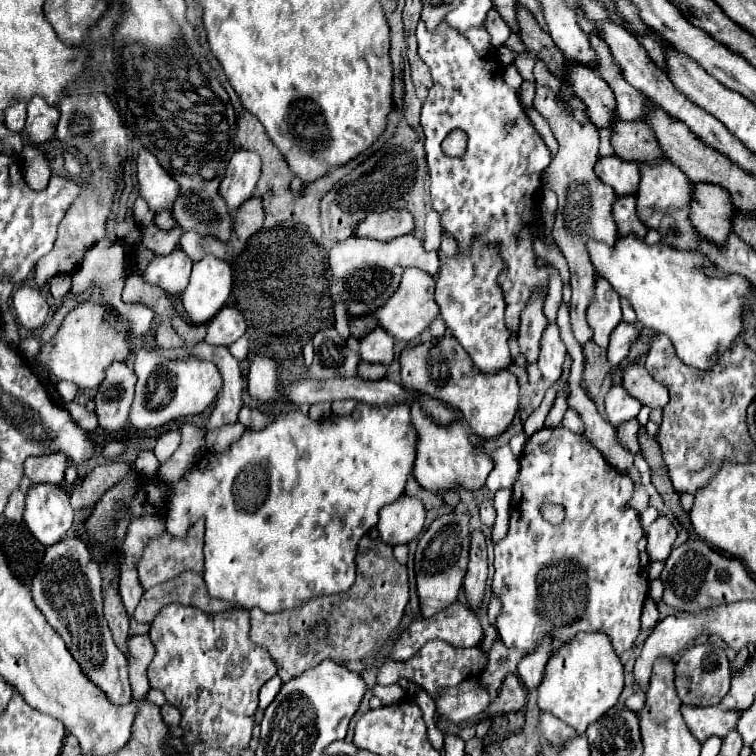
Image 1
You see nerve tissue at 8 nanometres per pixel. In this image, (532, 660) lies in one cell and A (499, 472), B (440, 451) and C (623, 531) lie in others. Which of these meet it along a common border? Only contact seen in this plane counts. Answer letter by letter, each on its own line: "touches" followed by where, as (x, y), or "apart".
A: apart
B: apart
C: touches (539, 644)

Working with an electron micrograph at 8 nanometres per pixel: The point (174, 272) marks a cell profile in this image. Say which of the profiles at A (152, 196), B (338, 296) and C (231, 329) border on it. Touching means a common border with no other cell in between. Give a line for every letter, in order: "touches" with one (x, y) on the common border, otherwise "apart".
A: apart
B: apart
C: apart

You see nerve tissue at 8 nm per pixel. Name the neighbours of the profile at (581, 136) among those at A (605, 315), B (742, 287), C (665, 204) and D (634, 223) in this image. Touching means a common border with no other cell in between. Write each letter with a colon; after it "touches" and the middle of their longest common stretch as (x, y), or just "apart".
A: touches (587, 308)
B: touches (589, 254)
C: apart
D: touches (614, 217)

